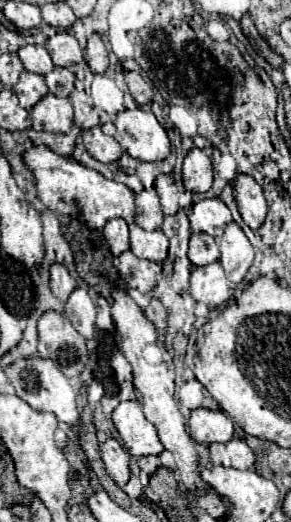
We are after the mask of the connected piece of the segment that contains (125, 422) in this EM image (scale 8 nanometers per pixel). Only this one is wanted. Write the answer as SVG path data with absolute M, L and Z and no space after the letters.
M138 400L120 402L112 412L112 422L122 436L121 442L118 444L128 454L132 454L133 458L148 456L148 454L160 454L164 450L154 424L146 420Z

